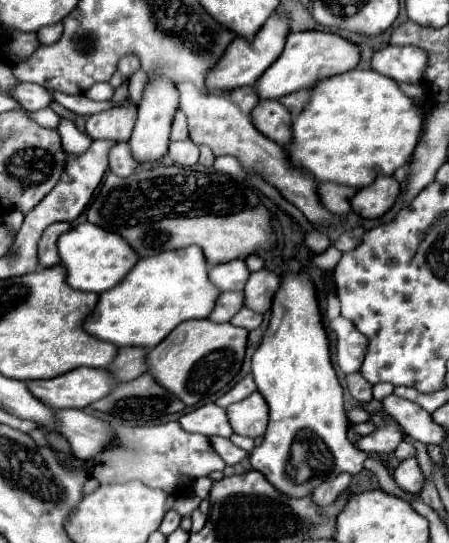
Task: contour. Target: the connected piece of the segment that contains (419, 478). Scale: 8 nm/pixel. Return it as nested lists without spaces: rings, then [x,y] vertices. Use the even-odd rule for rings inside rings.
[[[413,457],[401,461],[395,467],[393,479],[403,491],[409,491],[409,493],[419,493],[423,487],[423,475],[421,475],[421,469]]]

